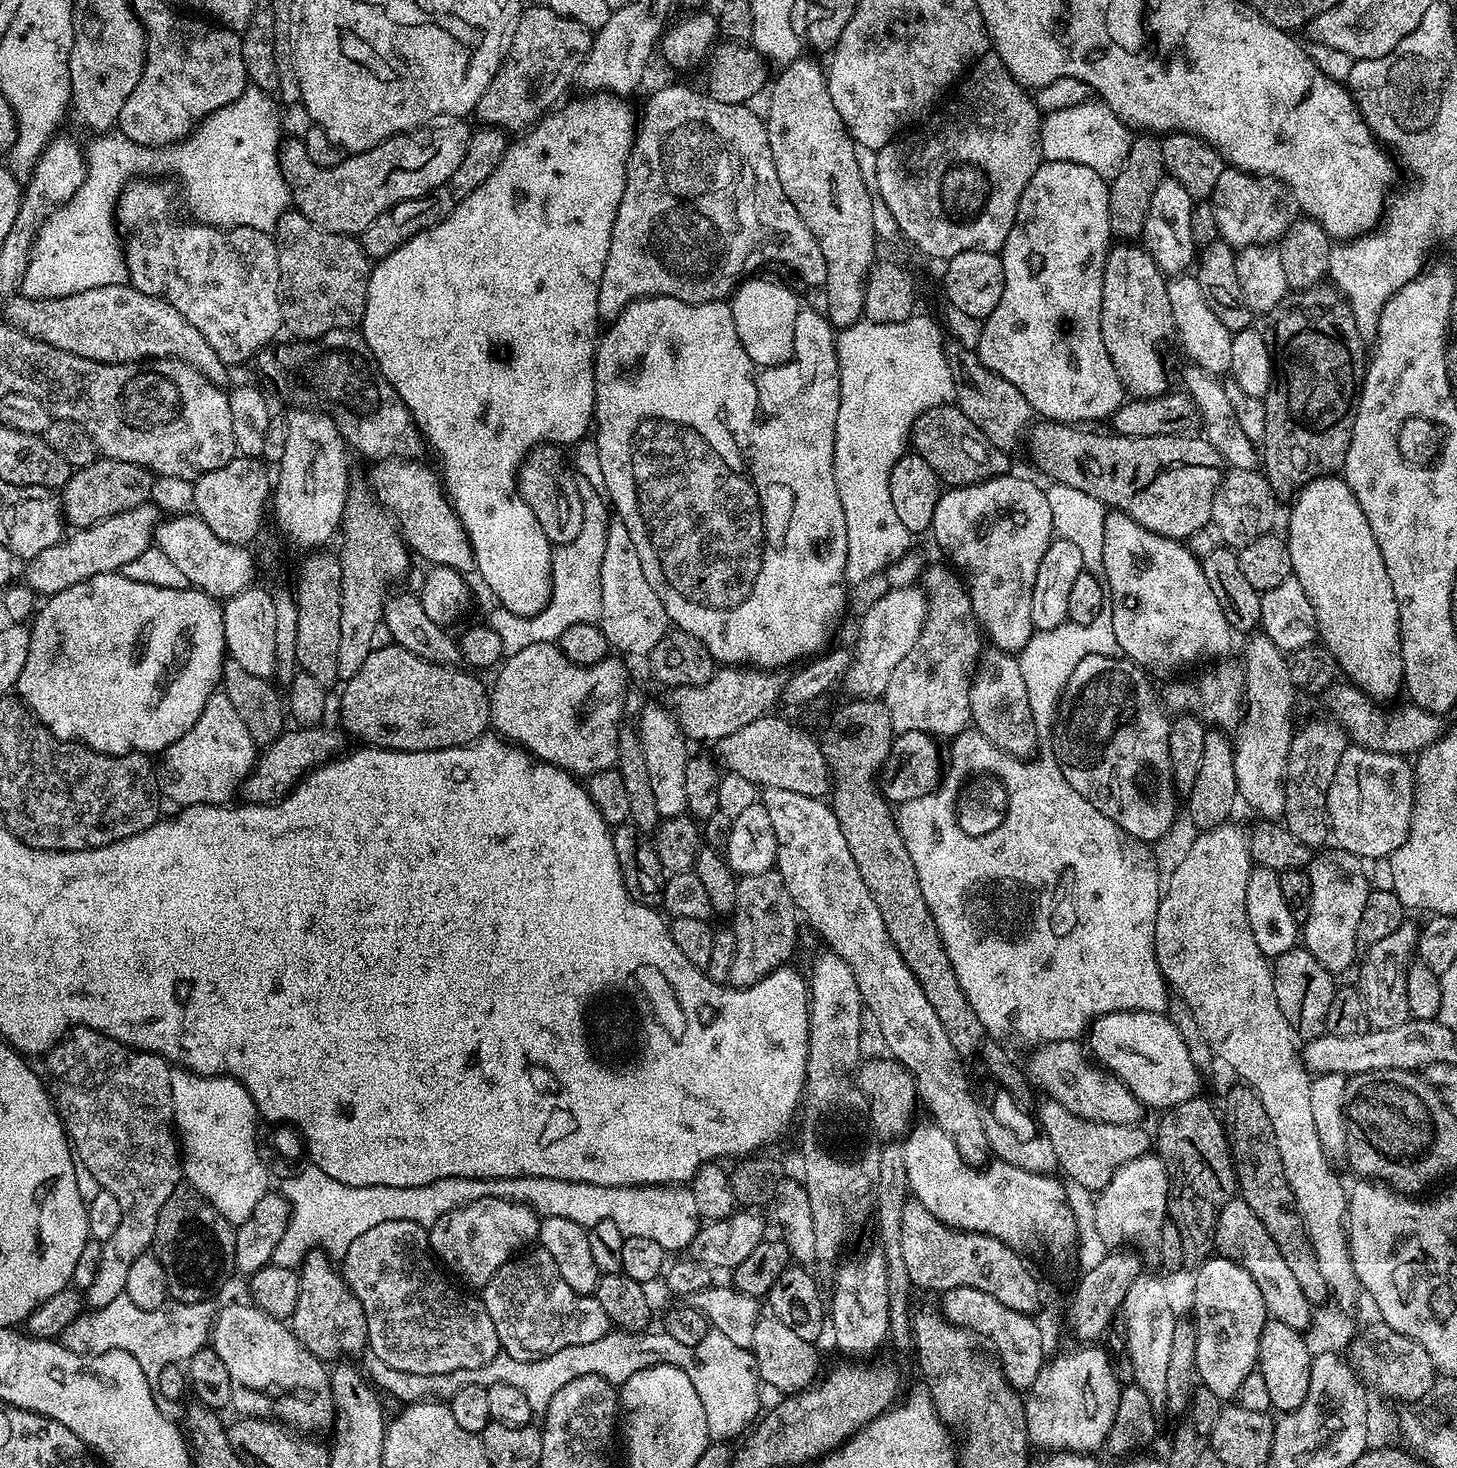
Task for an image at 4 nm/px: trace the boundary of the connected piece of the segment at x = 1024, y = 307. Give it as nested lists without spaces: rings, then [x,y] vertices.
[[[1044,160],[1038,166],[1038,170],[1034,170],[1030,182],[1026,182],[1026,190],[1022,190],[1022,198],[1016,207],[1014,226],[998,253],[1004,271],[1002,298],[998,298],[998,306],[994,306],[992,313],[983,321],[980,341],[974,349],[976,355],[990,371],[998,373],[1006,382],[1012,382],[1014,386],[1018,386],[1018,390],[1022,390],[1022,394],[1028,396],[1028,400],[1032,403],[1032,411],[1037,417],[1057,422],[1067,421],[1073,426],[1084,422],[1080,420],[1107,421],[1122,403],[1122,385],[1114,370],[1114,362],[1110,362],[1110,354],[1106,354],[1106,342],[1102,342],[1102,330],[1100,329],[1104,263],[1108,257],[1110,241],[1113,239],[1110,210],[1108,209],[1108,185],[1109,181],[1105,177],[1094,174],[1090,166],[1078,166],[1078,162]]]

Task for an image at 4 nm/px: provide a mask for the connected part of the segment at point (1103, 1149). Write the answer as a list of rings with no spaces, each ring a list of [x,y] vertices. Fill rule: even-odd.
[[[1051,1098],[1043,1101],[1040,1108],[1042,1134],[1050,1138],[1054,1146],[1057,1169],[1065,1172],[1080,1188],[1098,1194],[1108,1185],[1110,1178],[1126,1162],[1139,1156],[1149,1155],[1154,1140],[1144,1126],[1134,1124],[1099,1124],[1081,1116],[1075,1116],[1066,1106]]]

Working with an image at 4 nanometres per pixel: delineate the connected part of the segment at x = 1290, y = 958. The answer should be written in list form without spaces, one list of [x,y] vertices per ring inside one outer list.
[[[1303,946],[1291,948],[1286,950],[1286,954],[1275,957],[1272,977],[1278,1006],[1282,1006],[1282,1014],[1286,1014],[1286,1022],[1290,1022],[1297,1037],[1307,1042],[1325,1035],[1326,1013],[1330,1011],[1330,1002],[1334,1002],[1337,977],[1328,972],[1326,966],[1322,966],[1322,962],[1318,962],[1318,958],[1314,958],[1314,954],[1310,954]]]

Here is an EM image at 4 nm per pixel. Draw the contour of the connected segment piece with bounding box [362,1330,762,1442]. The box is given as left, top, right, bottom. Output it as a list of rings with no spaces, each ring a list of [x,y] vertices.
[[[610,1330],[607,1335],[598,1338],[598,1342],[586,1342],[586,1346],[566,1346],[566,1350],[558,1350],[558,1354],[550,1354],[541,1360],[522,1362],[501,1354],[481,1368],[454,1370],[446,1374],[409,1374],[407,1370],[394,1370],[386,1366],[386,1362],[382,1362],[378,1354],[368,1350],[363,1353],[362,1368],[367,1379],[380,1392],[389,1392],[394,1399],[401,1400],[400,1404],[404,1406],[418,1404],[422,1400],[447,1402],[457,1390],[467,1384],[505,1384],[526,1394],[526,1402],[530,1402],[533,1413],[544,1414],[554,1394],[562,1390],[566,1382],[574,1382],[574,1378],[579,1376],[601,1376],[614,1386],[619,1386],[626,1378],[630,1378],[630,1374],[647,1365],[673,1364],[690,1377],[690,1382],[694,1382],[694,1390],[698,1390],[698,1398],[702,1398],[702,1406],[706,1410],[708,1435],[713,1441],[728,1442],[733,1439],[731,1436],[739,1437],[761,1415],[762,1381],[756,1371],[756,1358],[749,1349],[734,1346],[734,1342],[726,1338],[726,1334],[715,1330],[709,1330],[706,1338],[702,1338],[702,1342],[698,1342],[698,1346],[693,1348],[682,1346],[682,1342],[670,1338],[668,1332],[652,1331],[633,1334],[623,1330]]]

